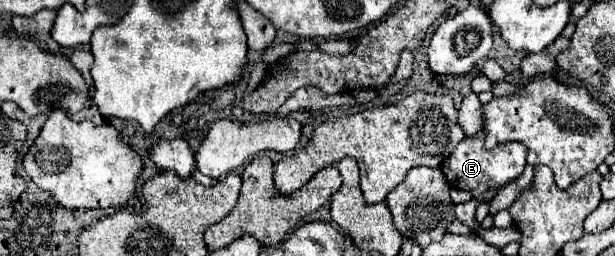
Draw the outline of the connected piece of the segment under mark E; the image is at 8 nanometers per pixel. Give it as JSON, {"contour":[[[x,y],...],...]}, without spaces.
{"contour":[[[477,132],[475,136],[467,136],[463,138],[457,148],[453,150],[453,154],[449,158],[443,160],[441,170],[447,178],[447,182],[451,184],[451,188],[457,190],[471,190],[475,194],[475,198],[481,198],[489,188],[501,188],[503,184],[515,180],[523,168],[525,168],[525,156],[527,156],[527,146],[519,144],[519,142],[505,142],[505,144],[497,144],[493,150],[487,150],[483,146],[485,142],[485,132]]]}

